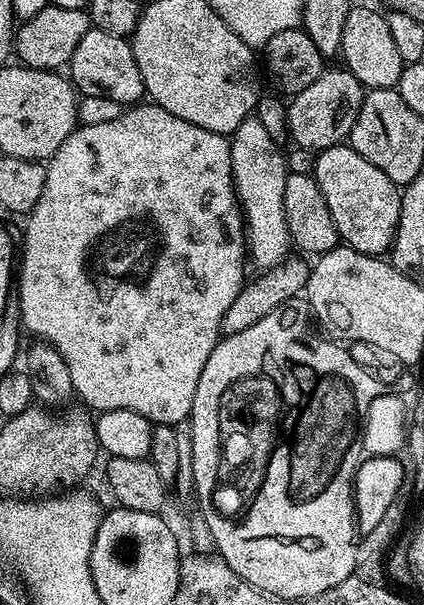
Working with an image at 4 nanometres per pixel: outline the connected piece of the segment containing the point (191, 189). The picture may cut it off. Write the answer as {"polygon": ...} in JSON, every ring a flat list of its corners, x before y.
{"polygon":[[138,103,133,107,127,108,116,119,109,120,108,123,92,123,91,125,79,124,64,143,50,156,50,160,45,162,46,178,44,179,44,191,40,191,40,199,36,207,25,218,26,238,20,241,20,269,22,265,22,274,20,272,16,277,16,304,22,312,21,328,30,333,35,333,39,342,50,345,60,353,64,363,68,363,68,372,72,375,74,391,79,401,85,408,91,411,103,413,104,411,136,411,136,415,144,415,154,425,181,425,187,420,192,411,192,403,196,399,196,383,200,383,200,374,204,372,204,363,208,363,208,355,218,346,220,338,223,336,222,320,224,311,228,311,228,306,236,295,240,295,242,286,247,280,246,265,248,269,248,250,246,248,246,226,242,219,242,211,238,207,238,197,234,194,234,180,232,179,232,159,230,158,229,140,221,133,204,131,204,127,196,127,196,123,188,123,172,111,164,111,164,107,153,103]]}

